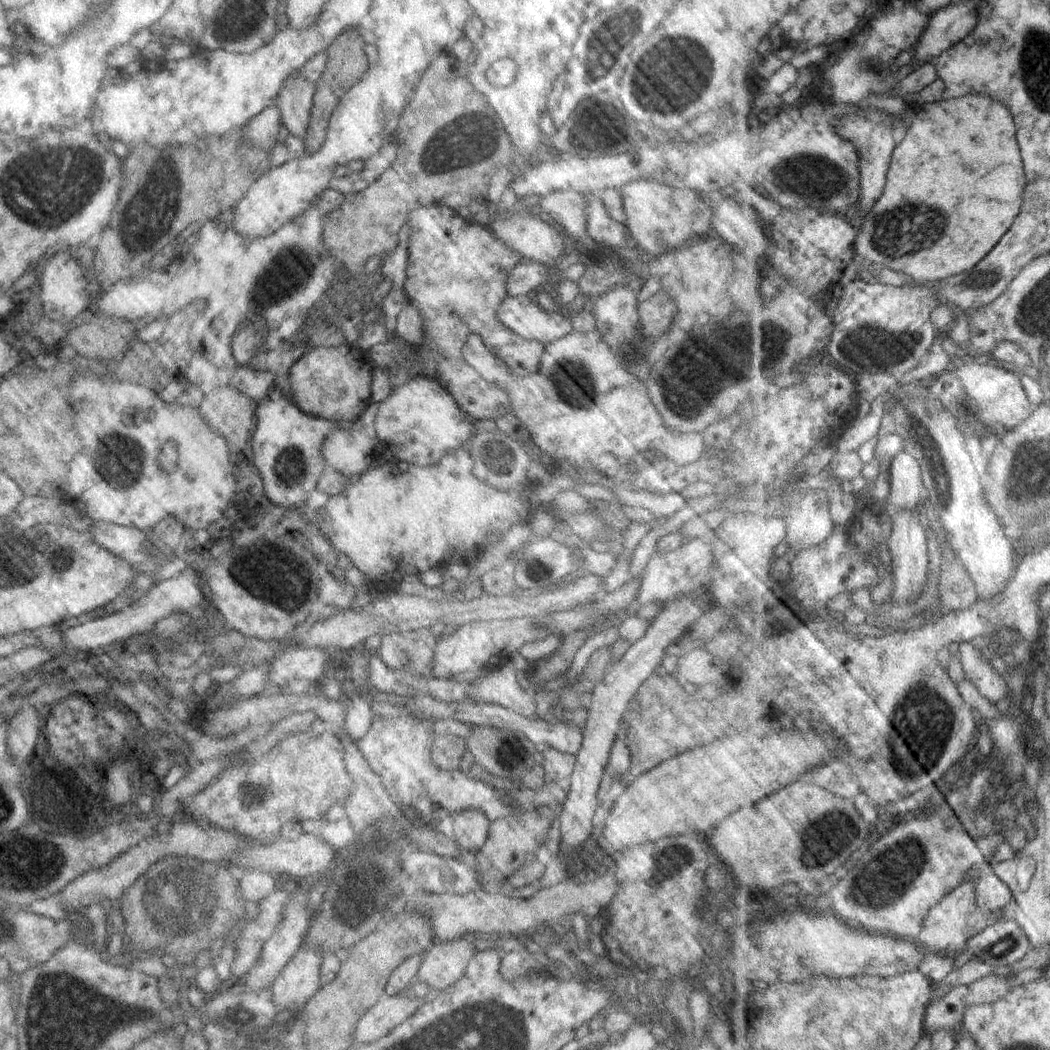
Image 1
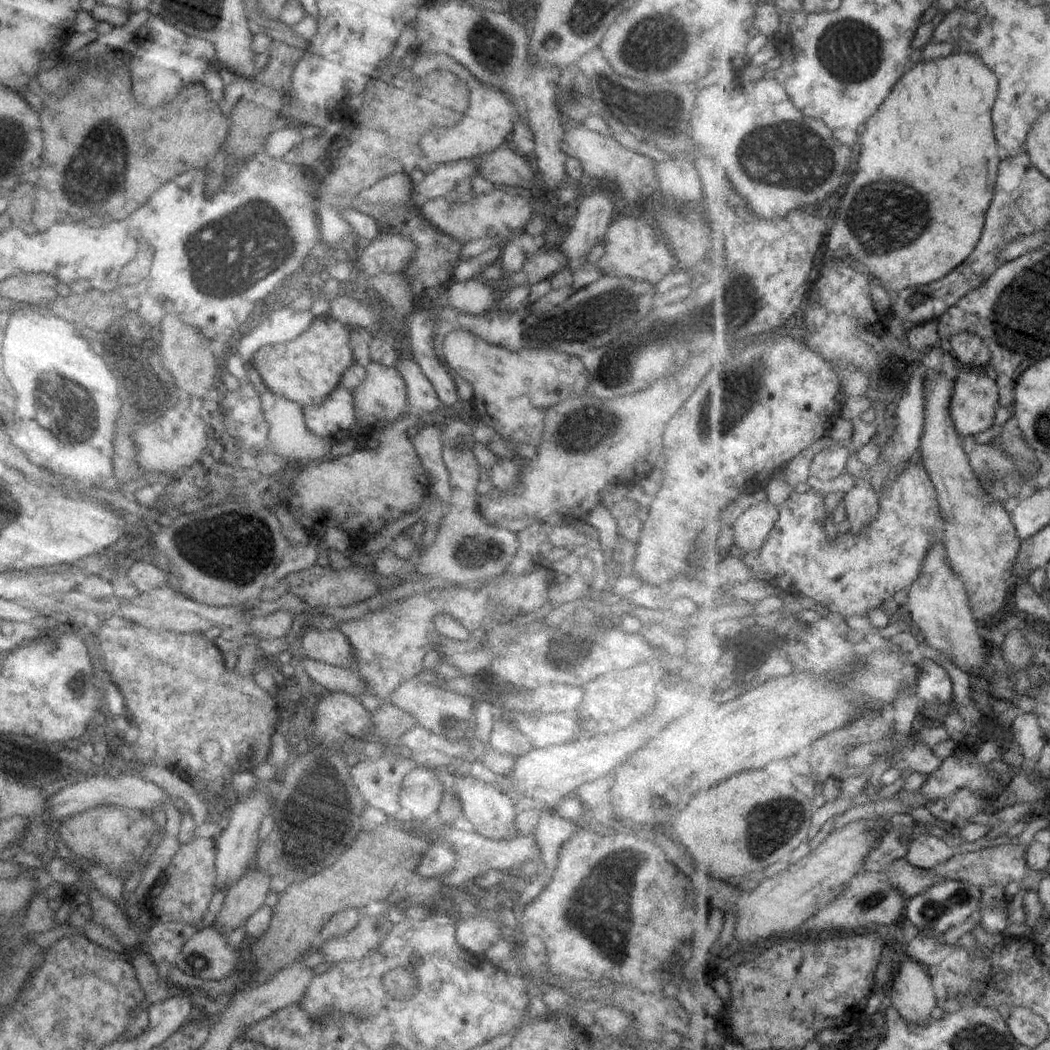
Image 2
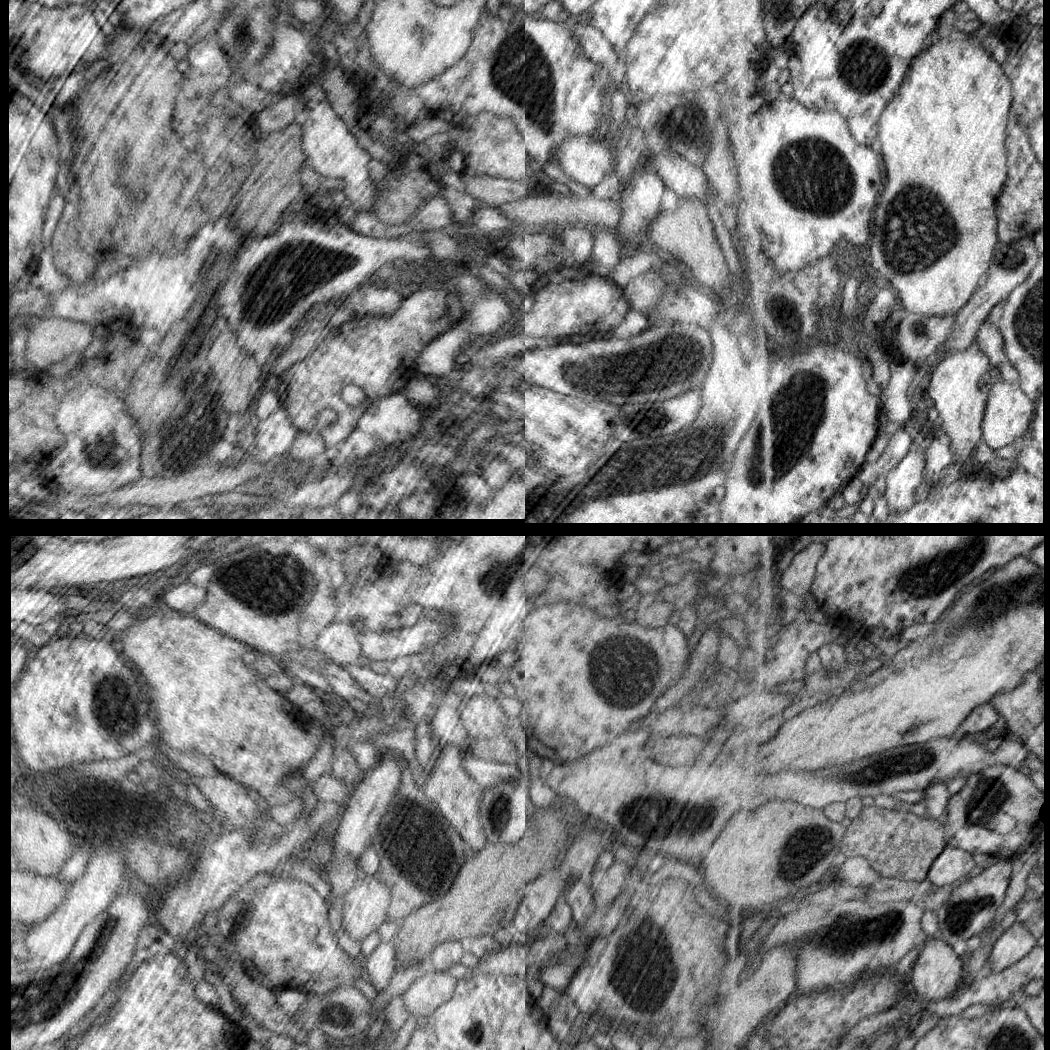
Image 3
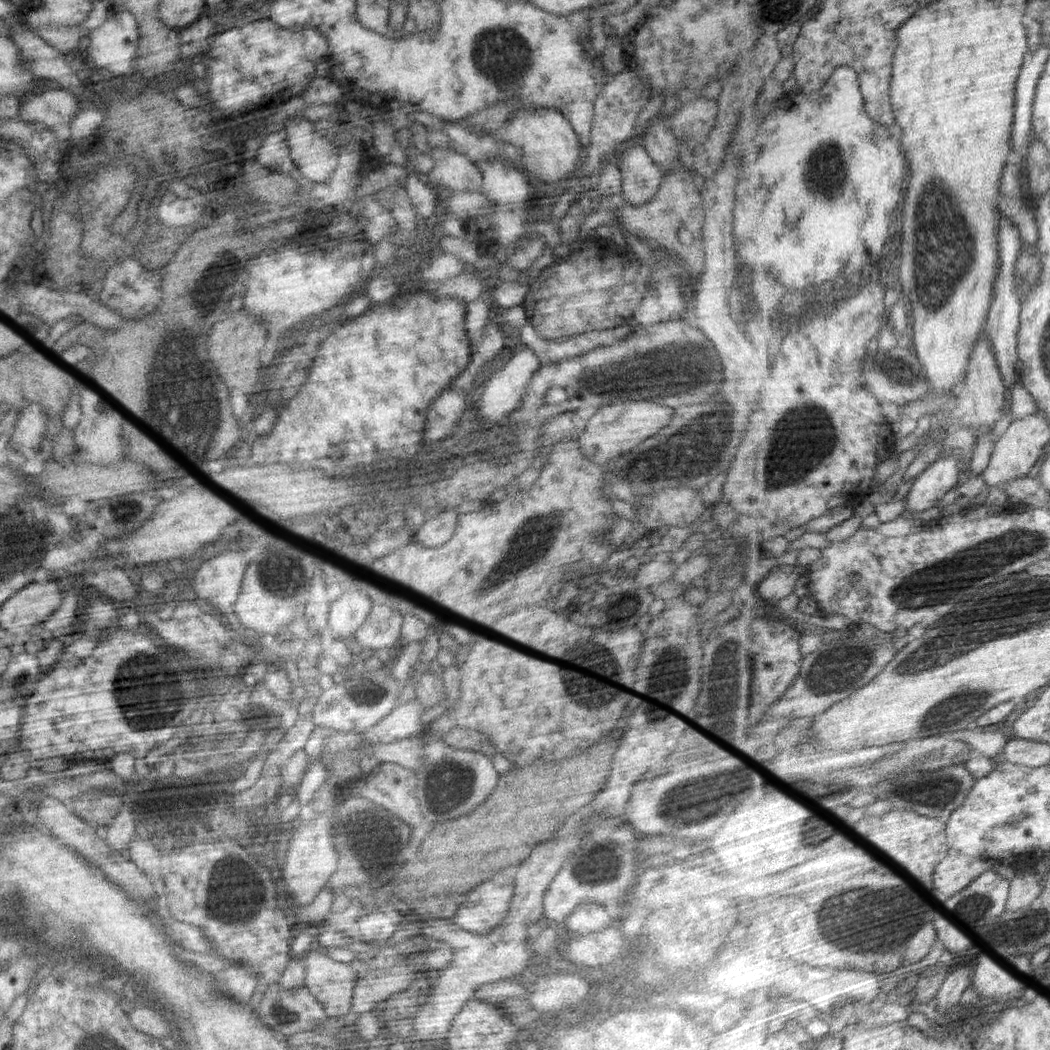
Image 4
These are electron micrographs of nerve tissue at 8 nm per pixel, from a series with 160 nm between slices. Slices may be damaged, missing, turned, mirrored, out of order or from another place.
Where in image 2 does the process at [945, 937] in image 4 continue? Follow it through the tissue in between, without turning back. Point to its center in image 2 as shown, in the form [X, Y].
[913, 995]

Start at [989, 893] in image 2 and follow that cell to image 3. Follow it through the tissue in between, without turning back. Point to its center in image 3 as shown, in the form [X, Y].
[1014, 945]

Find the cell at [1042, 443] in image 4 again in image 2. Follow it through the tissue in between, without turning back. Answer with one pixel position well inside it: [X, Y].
[973, 406]

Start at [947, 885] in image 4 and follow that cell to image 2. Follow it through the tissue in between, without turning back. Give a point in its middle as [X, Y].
[927, 852]

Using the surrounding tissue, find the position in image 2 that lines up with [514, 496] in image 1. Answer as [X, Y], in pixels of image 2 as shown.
[471, 481]

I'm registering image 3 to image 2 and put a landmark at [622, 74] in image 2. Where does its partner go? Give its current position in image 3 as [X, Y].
[646, 87]

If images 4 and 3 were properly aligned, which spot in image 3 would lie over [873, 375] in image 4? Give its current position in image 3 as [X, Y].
[862, 342]

